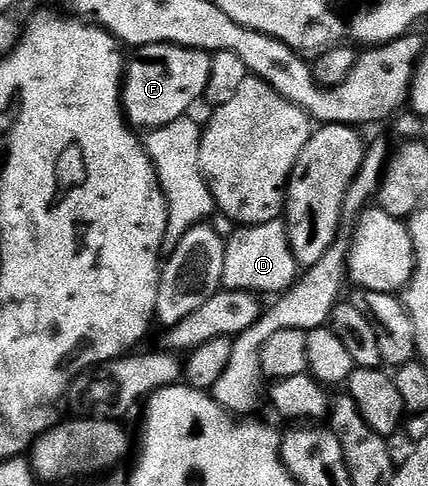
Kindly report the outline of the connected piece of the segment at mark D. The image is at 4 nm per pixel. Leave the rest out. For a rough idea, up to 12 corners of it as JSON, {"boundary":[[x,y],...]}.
{"boundary":[[282,219],[226,237],[222,287],[282,294],[297,265]]}

